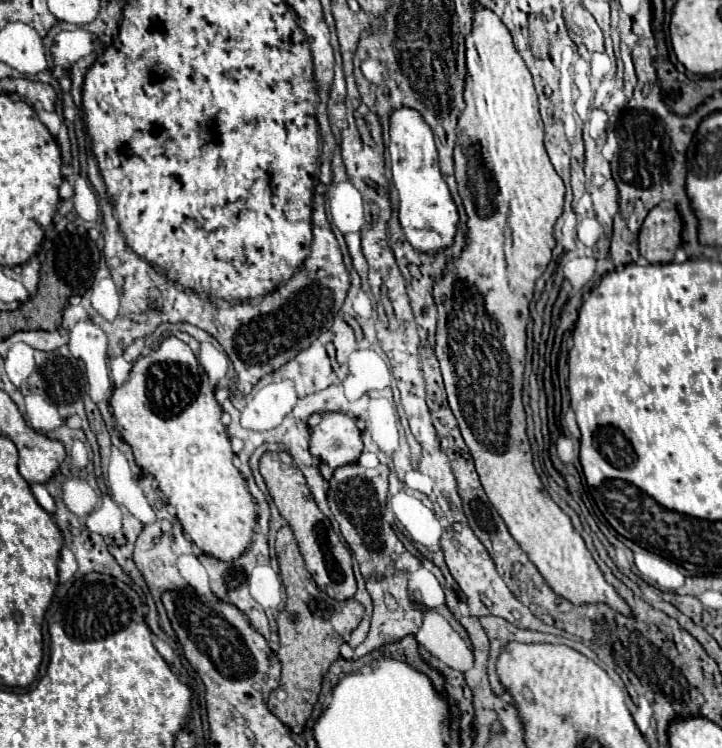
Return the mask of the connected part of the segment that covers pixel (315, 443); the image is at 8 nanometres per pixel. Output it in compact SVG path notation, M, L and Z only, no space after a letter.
M325 412L323 420L311 430L311 454L327 462L333 470L357 462L363 450L361 432L355 418L341 412Z

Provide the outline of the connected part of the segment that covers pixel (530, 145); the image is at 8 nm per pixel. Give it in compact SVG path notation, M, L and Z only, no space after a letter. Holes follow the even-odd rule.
M477 8L473 32L467 36L467 86L463 96L467 106L459 118L459 134L455 146L455 178L469 216L469 244L455 262L455 270L451 268L447 274L443 274L443 278L435 284L433 290L433 298L439 308L435 354L441 364L449 406L475 460L475 468L485 488L485 494L489 496L489 502L495 506L503 522L507 524L509 534L535 564L549 588L559 596L571 600L575 606L603 602L623 616L633 616L627 602L617 594L611 584L605 582L603 572L589 554L581 534L573 528L569 516L551 500L549 492L543 490L543 484L535 472L531 458L527 418L521 402L527 354L529 302L533 300L535 280L545 272L551 260L551 252L555 248L553 226L563 212L565 186L561 176L549 162L549 156L543 146L543 122L539 116L533 78L523 58L515 50L505 24L495 14L483 8ZM471 144L479 144L479 148L483 148L481 154L485 168L491 172L491 178L497 186L495 210L491 216L479 214L475 198L467 188L469 160L465 156L465 148Z

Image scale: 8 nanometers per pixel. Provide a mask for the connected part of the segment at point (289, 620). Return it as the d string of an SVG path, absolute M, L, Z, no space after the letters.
M289 526L277 532L277 560L281 568L281 578L287 592L287 606L277 616L279 628L279 650L277 656L283 664L281 668L281 688L287 690L285 702L269 702L269 710L289 728L303 726L313 712L313 706L321 692L321 678L327 668L339 658L339 646L345 642L341 632L353 632L363 618L363 604L355 598L337 602L317 588L311 574L305 568L303 556L299 554L295 536Z

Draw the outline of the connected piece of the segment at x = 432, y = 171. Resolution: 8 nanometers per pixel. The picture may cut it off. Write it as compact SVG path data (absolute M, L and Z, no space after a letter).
M411 108L395 110L391 114L391 170L393 182L397 186L401 208L399 208L399 222L405 232L409 244L425 254L435 254L445 250L453 244L459 224L459 212L451 198L451 192L439 172L437 162L437 148L433 142L431 128L415 114Z

